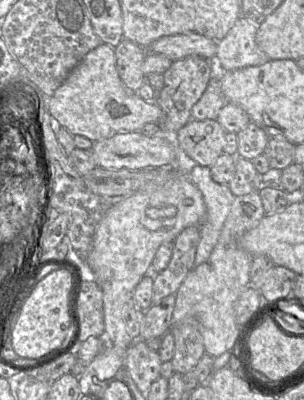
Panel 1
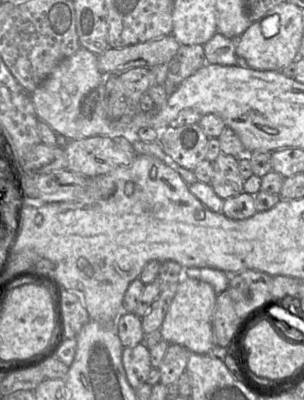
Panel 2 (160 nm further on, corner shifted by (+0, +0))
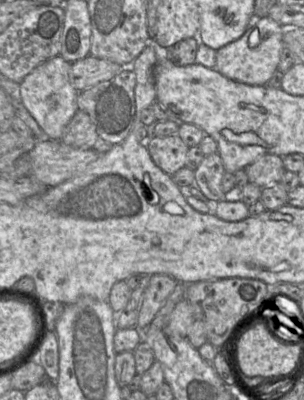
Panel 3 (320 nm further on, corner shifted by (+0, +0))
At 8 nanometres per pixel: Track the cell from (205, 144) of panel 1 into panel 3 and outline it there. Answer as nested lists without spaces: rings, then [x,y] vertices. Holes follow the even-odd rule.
[[[177,134],[152,136],[148,140],[147,149],[155,165],[169,176],[185,167],[189,147]]]

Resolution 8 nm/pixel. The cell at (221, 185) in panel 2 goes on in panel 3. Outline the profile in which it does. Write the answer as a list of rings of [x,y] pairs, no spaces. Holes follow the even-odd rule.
[[[218,153],[205,156],[194,171],[196,186],[203,196],[213,203],[224,200],[225,193],[221,182],[225,172],[223,161]]]

